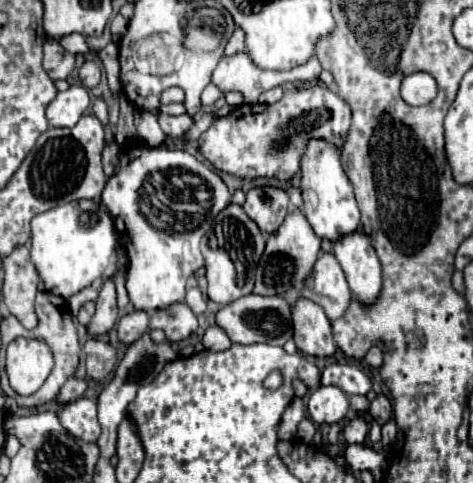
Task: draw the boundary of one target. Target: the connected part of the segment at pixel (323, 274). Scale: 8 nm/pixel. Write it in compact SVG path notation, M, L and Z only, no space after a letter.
M323 252L317 258L313 272L305 280L301 296L319 304L331 322L341 318L343 312L349 308L353 292L349 290L341 264L331 252Z

